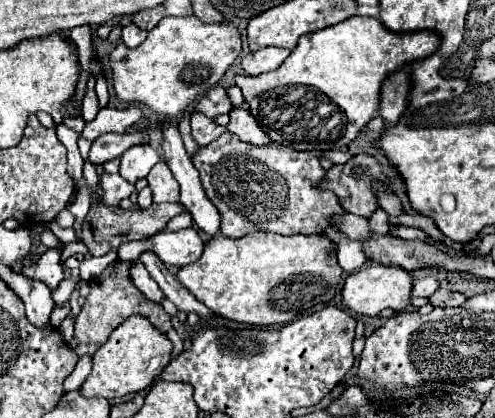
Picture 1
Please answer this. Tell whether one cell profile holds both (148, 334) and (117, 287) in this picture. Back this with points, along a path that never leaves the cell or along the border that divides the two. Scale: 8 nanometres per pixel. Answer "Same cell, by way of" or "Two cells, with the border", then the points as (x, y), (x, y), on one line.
Two cells, with the border (93, 355), (110, 338), (114, 329), (117, 329), (128, 317), (133, 317), (134, 315), (146, 317), (154, 327), (167, 334)

